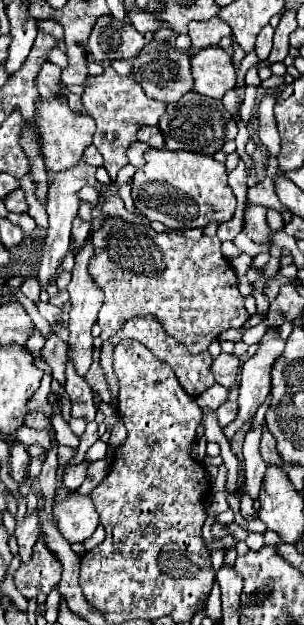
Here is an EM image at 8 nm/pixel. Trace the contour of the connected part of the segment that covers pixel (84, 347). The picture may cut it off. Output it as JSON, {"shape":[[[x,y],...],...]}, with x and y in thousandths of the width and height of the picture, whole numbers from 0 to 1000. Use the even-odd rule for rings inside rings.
{"shape":[[[289,379],[270,395],[243,405],[250,411],[250,427],[237,434],[237,450],[217,459],[230,469],[230,485],[237,485],[237,498],[230,498],[230,514],[224,514],[224,526],[230,526],[230,555],[237,555],[237,571],[243,571],[243,587],[257,594],[257,600],[276,600],[289,594],[289,587],[303,584],[303,520],[316,517],[322,498],[336,491],[342,482],[342,466],[316,456],[316,450],[303,446],[303,440],[289,437],[289,421],[309,411],[309,392],[303,382]]]}

